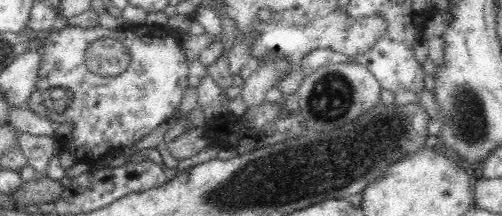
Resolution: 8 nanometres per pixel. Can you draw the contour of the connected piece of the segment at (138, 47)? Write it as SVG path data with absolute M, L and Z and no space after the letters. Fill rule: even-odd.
M100 24L94 27L74 27L66 25L60 30L52 31L48 38L42 42L42 59L40 64L40 77L36 89L28 97L24 107L44 115L56 123L71 121L74 131L68 137L64 149L69 151L78 162L93 164L111 147L132 145L140 141L144 135L154 131L174 116L185 90L190 87L188 58L183 47L178 43L174 33L170 35L168 29L150 31L144 35L136 35L134 31L122 29L109 30ZM98 38L114 38L120 40L128 48L130 63L128 68L116 77L101 77L88 71L84 64L84 51ZM50 88L63 88L64 95L50 95Z

